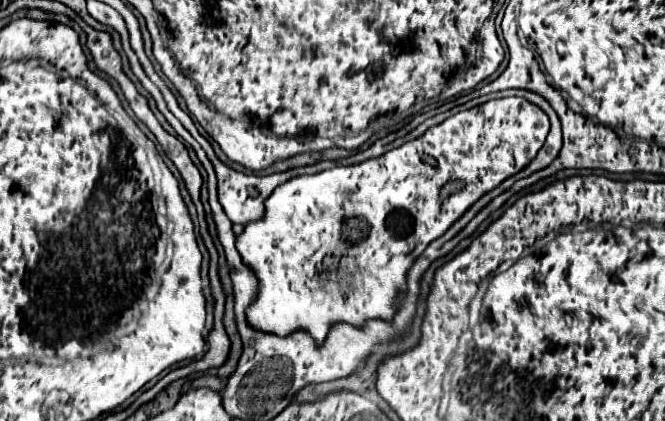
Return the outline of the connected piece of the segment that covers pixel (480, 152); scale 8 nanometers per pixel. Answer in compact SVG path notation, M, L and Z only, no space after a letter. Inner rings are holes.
M523 97L493 99L445 119L443 123L427 129L421 137L385 153L383 157L285 181L265 199L263 217L245 223L243 233L237 235L235 241L243 263L259 281L257 297L247 307L247 325L253 331L283 337L295 331L305 331L311 335L315 345L323 345L333 323L363 327L367 319L375 317L391 321L397 307L395 297L405 291L407 271L425 247L441 237L479 197L527 167L543 147L547 133L549 117L537 105ZM425 157L435 159L435 165L429 165ZM385 171L403 173L389 175ZM347 215L365 219L369 223L369 235L363 243L343 249L343 219Z

